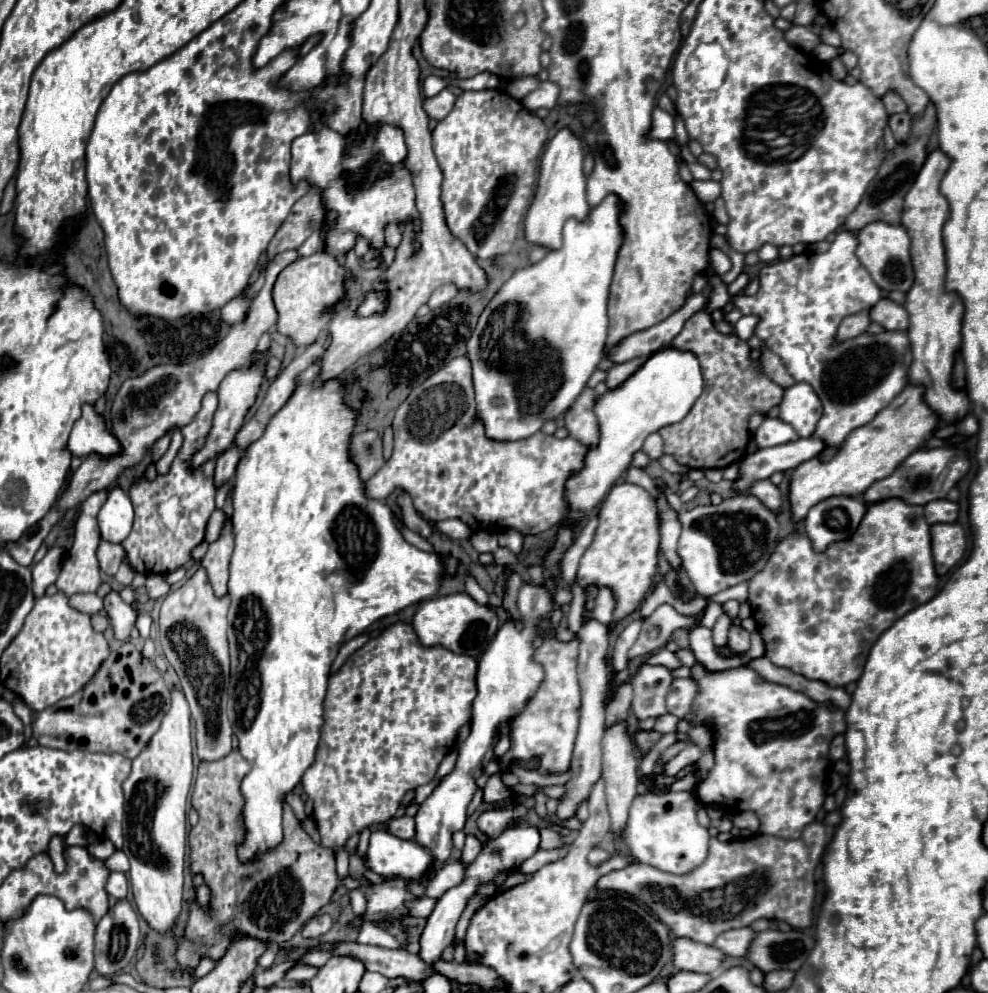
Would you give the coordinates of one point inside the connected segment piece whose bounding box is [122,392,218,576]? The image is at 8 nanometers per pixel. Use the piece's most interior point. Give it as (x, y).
(151, 548)

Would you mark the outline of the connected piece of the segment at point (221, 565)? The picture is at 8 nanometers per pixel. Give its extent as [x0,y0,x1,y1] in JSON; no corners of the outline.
[202,522,234,598]

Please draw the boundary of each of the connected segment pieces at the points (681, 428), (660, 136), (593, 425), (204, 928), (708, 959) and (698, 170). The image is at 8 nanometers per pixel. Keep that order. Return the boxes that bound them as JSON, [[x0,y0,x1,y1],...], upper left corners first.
[[660,306,784,470],[648,108,674,140],[564,388,598,446],[176,750,338,968],[672,938,724,974],[682,150,710,180]]

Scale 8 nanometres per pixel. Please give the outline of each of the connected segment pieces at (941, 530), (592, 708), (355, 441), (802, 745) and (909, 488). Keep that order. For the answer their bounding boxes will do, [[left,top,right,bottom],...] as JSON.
[[930,524,967,576],[558,618,610,818],[350,430,382,480],[692,664,844,838],[864,448,970,504]]

